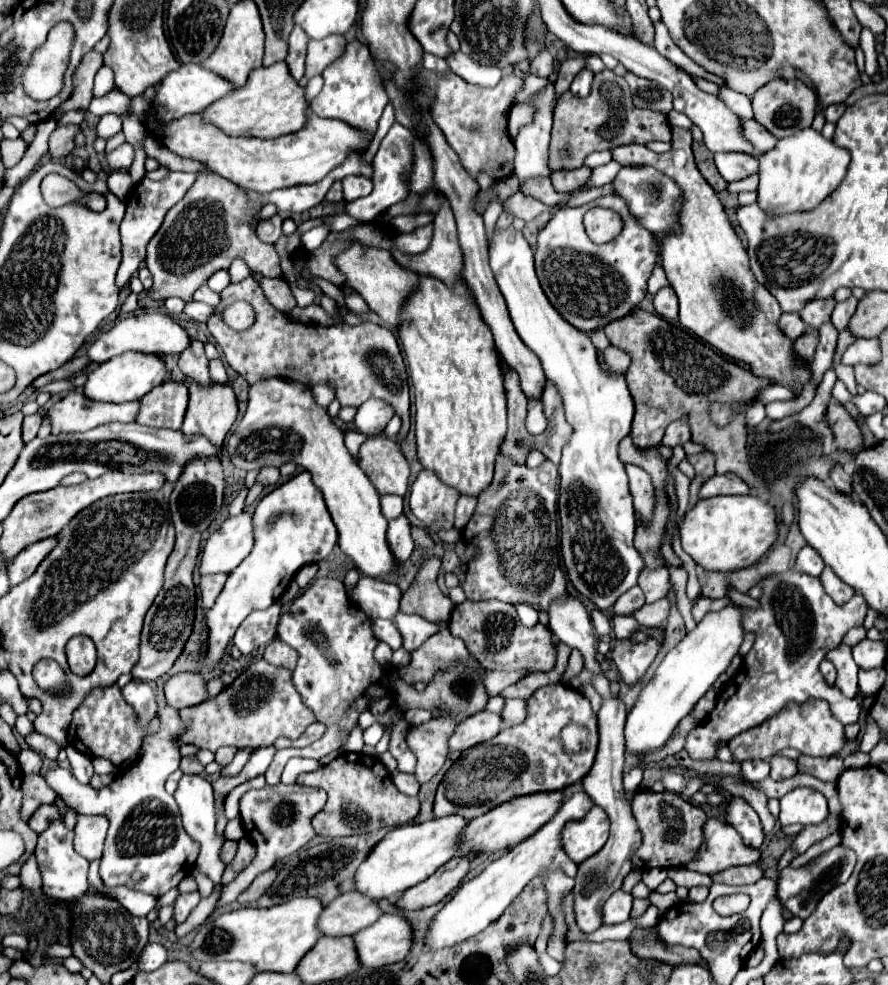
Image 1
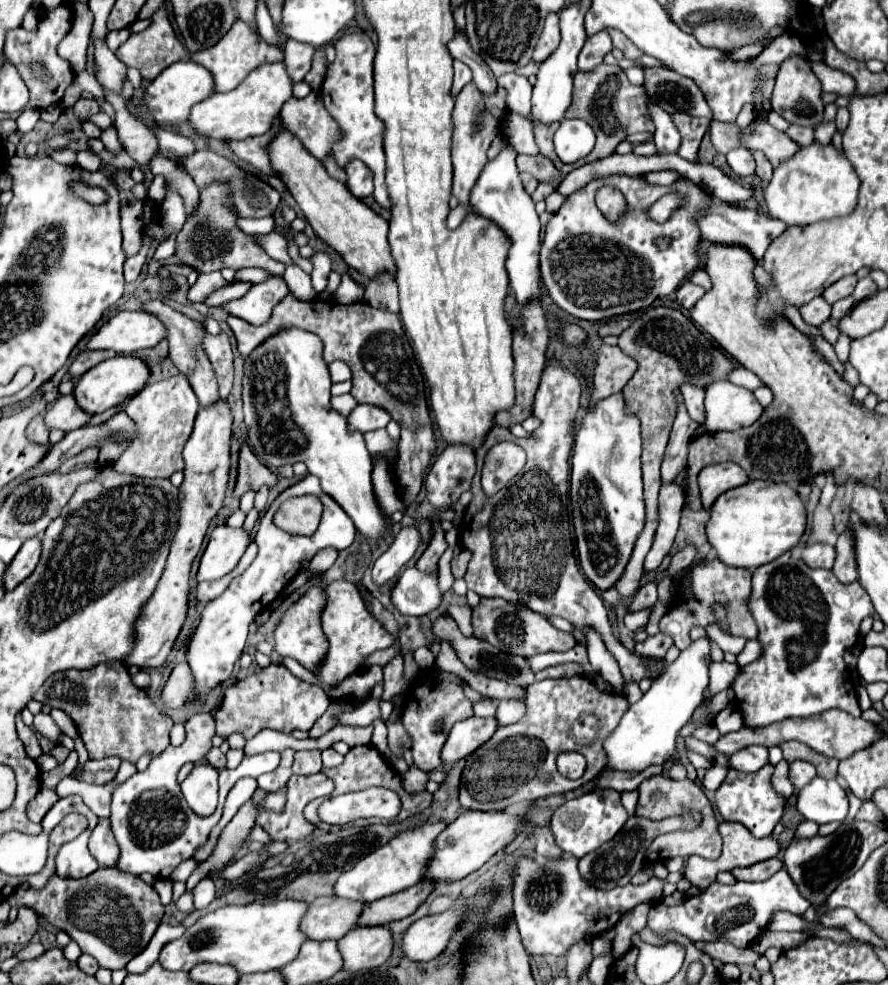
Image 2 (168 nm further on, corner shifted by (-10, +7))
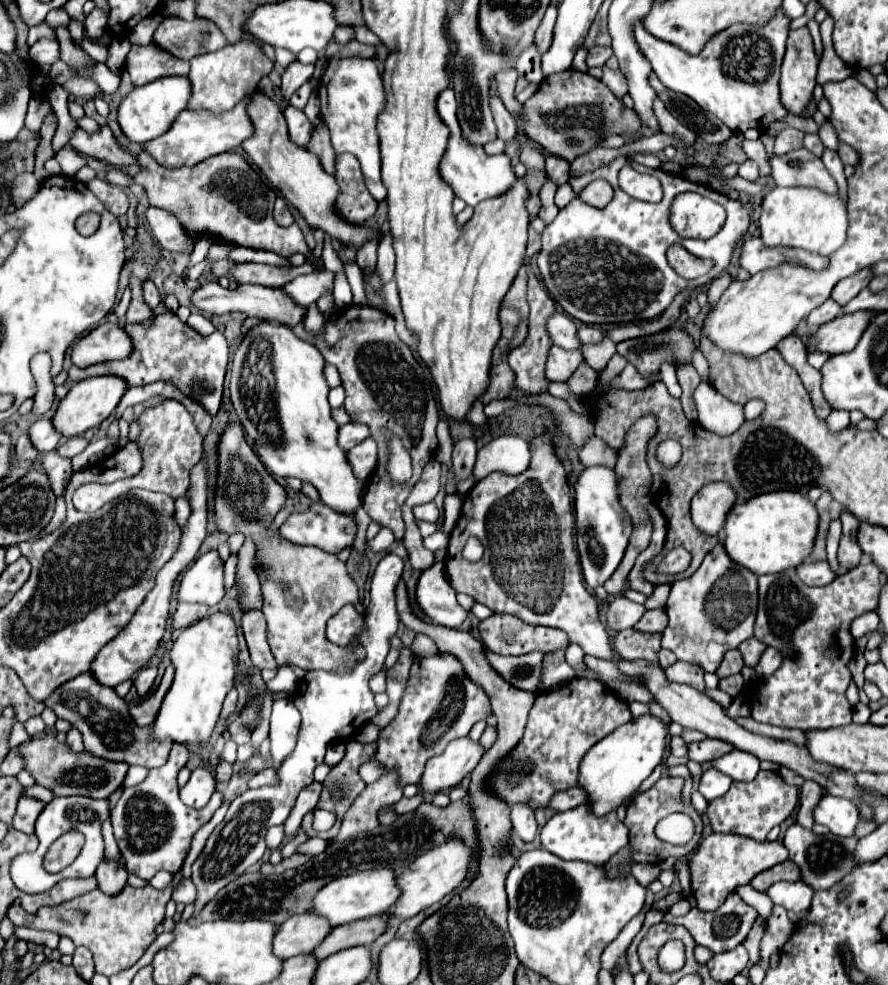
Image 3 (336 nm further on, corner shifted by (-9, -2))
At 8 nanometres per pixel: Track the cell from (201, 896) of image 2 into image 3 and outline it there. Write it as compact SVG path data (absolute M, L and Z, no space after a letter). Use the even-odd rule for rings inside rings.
M185 882L179 890L173 890L173 900L183 904L193 904L197 900L197 888L193 886L193 882Z

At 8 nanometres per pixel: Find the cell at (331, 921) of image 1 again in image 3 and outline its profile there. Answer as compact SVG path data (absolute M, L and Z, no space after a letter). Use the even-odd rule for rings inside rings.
M297 914L291 916L287 922L279 926L279 934L275 934L273 950L279 954L279 958L291 958L297 954L311 954L323 938L333 930L333 926L327 922L327 918L319 914Z

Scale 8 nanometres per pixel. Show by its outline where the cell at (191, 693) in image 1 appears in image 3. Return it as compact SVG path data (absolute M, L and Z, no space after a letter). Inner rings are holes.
M167 666L159 688L147 700L143 700L141 704L131 706L131 716L135 718L135 722L139 722L139 726L145 726L145 724L153 724L155 722L155 718L157 718L157 714L161 710L163 698L169 692L169 686L173 684L173 676L175 676L175 668L173 666Z

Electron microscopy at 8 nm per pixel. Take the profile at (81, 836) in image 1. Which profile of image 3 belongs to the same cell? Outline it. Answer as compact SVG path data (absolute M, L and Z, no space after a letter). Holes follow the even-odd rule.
M103 858L101 864L97 866L95 878L97 878L97 884L103 886L105 894L117 894L117 890L123 890L123 886L127 884L127 872L123 864L107 858Z

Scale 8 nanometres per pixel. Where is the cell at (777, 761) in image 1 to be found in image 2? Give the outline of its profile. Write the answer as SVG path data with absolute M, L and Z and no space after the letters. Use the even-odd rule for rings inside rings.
M806 761L790 763L790 781L794 783L796 789L802 789L814 777L816 777L816 769L814 769L812 763L806 763Z

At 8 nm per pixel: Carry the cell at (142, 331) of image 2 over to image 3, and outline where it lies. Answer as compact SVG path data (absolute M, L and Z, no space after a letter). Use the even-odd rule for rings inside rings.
M105 322L83 336L71 352L71 360L75 366L91 366L107 360L123 360L131 354L133 340L119 324Z

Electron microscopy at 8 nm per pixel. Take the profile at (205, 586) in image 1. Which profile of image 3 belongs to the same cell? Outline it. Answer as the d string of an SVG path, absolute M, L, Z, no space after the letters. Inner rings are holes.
M181 602L181 604L177 606L175 616L173 616L173 630L191 626L193 622L205 618L207 612L209 612L209 608L203 606L203 604L187 604L187 602Z

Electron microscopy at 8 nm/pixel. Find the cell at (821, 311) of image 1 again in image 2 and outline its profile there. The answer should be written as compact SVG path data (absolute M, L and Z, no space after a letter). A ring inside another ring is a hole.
M848 275L848 277L842 277L840 281L836 281L834 285L830 285L826 291L824 291L824 299L828 303L836 303L844 297L848 297L852 293L852 289L856 287L858 283L858 277L856 275Z

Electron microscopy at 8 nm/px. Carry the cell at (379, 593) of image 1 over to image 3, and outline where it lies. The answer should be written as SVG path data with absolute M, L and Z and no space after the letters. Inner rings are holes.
M443 562L433 564L419 576L415 600L421 612L439 626L457 628L467 616L467 610L463 610L455 600L455 590L447 580Z

